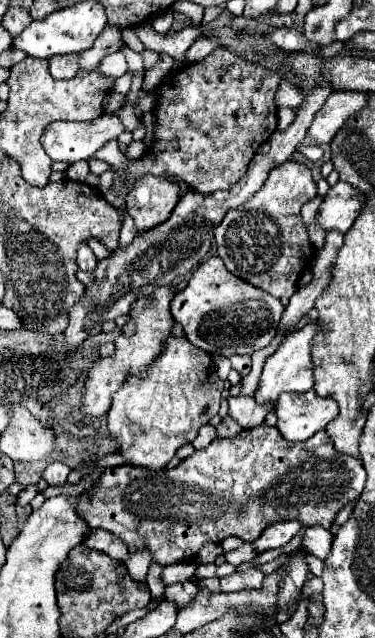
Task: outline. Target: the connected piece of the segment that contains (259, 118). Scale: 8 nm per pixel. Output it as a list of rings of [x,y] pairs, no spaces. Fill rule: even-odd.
[[[228,48],[212,50],[202,62],[188,64],[186,68],[170,72],[162,84],[158,86],[158,100],[156,100],[156,136],[154,146],[144,154],[140,160],[134,160],[128,166],[128,178],[134,182],[144,174],[162,176],[172,180],[172,176],[184,180],[190,188],[210,194],[216,190],[232,188],[242,174],[246,172],[250,160],[258,152],[258,148],[270,140],[276,132],[278,124],[278,108],[274,102],[274,94],[280,84],[280,74],[256,64],[248,62],[242,56],[232,54]]]

